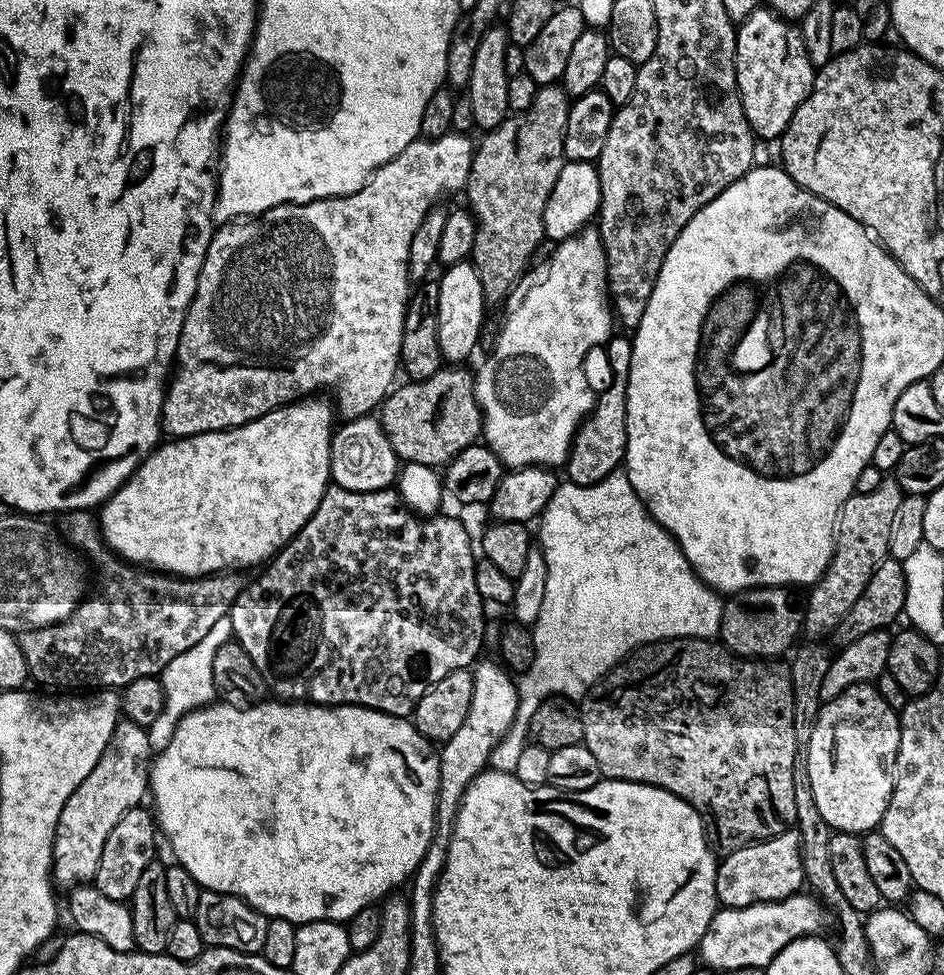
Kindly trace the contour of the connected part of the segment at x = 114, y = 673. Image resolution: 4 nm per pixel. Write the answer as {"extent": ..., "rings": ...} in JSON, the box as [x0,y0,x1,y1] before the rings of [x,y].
{"extent":[19,511,242,690],"rings":[[[91,511],[65,512],[59,520],[59,535],[77,553],[87,557],[90,564],[92,559],[92,564],[100,575],[100,593],[81,600],[75,614],[63,620],[61,624],[51,624],[45,628],[29,628],[27,632],[19,633],[22,658],[26,658],[29,677],[33,681],[36,679],[41,684],[39,685],[41,689],[123,690],[130,682],[143,676],[159,677],[164,667],[178,657],[178,654],[197,645],[210,630],[214,629],[220,618],[229,615],[234,602],[240,597],[242,581],[236,574],[181,578],[161,574],[155,570],[148,571],[120,559],[105,544],[97,517]]]}

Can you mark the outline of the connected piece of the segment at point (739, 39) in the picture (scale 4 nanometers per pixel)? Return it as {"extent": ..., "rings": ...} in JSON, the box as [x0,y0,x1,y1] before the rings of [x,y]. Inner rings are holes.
{"extent":[736,6,814,141],"rings":[[[767,6],[756,8],[746,20],[739,21],[736,29],[736,90],[748,124],[761,141],[775,141],[784,135],[790,118],[794,118],[794,110],[798,110],[800,103],[812,92],[813,79],[814,65],[806,54],[800,29],[795,23],[785,20]]]}

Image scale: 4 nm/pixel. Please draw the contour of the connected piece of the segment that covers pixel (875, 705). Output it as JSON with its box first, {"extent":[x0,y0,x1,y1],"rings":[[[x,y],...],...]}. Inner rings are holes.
{"extent":[808,683,900,834],"rings":[[[871,683],[854,684],[846,689],[842,694],[838,694],[834,699],[827,701],[821,707],[818,714],[818,722],[814,726],[814,734],[810,734],[810,746],[808,747],[808,773],[810,774],[810,790],[814,790],[814,802],[818,802],[818,810],[822,813],[822,818],[837,832],[855,832],[863,834],[879,829],[880,820],[886,814],[888,796],[892,793],[892,787],[896,781],[896,755],[898,754],[898,742],[900,741],[900,717],[898,713],[876,693],[875,687]]]}

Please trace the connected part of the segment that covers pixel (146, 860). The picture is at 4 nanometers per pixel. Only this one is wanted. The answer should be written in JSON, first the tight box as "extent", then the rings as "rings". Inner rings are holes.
{"extent":[94,806,158,901],"rings":[[[137,806],[126,810],[126,814],[118,818],[114,830],[110,830],[110,835],[106,838],[94,887],[102,890],[102,894],[106,894],[106,898],[111,900],[131,901],[134,886],[138,886],[138,881],[142,879],[142,870],[146,870],[146,866],[150,866],[157,859],[156,836],[158,840],[158,825],[155,815],[149,809],[147,812],[144,806]]]}

